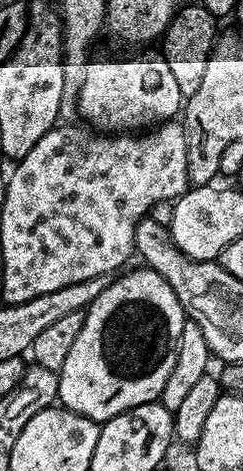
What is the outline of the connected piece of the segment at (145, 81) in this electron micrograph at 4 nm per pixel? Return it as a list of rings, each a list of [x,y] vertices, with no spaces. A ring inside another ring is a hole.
[[[154,54],[146,58],[101,58],[98,62],[97,59],[90,61],[87,80],[79,91],[78,112],[94,131],[141,132],[176,119],[182,113],[179,83],[171,68],[167,68],[167,60]]]

